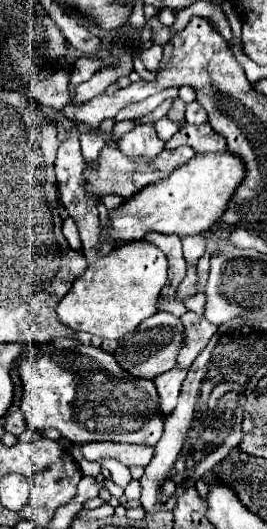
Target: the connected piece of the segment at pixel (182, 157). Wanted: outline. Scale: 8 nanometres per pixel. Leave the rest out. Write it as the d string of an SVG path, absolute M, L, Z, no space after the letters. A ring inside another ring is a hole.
M106 143L96 161L84 161L84 165L86 165L86 169L84 169L86 189L94 197L104 197L104 195L110 195L110 193L118 193L120 197L130 199L134 193L138 193L146 185L150 185L150 183L154 183L162 177L168 177L176 167L190 161L192 155L196 155L196 151L192 147L180 147L180 149L172 149L172 151L162 151L156 159L152 159L148 163L148 161L144 161L144 157L138 157L138 159L128 157L116 145Z

